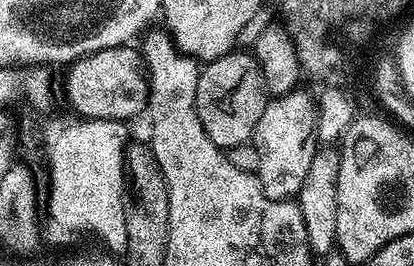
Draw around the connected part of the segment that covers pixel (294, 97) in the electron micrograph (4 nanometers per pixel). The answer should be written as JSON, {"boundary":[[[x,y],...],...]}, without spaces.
{"boundary":[[[294,90],[284,96],[273,96],[263,110],[263,118],[259,118],[259,126],[255,133],[255,145],[259,152],[259,166],[255,173],[261,182],[261,189],[272,200],[288,200],[296,197],[303,186],[303,178],[307,178],[307,170],[311,166],[311,158],[319,150],[317,136],[317,105],[302,90]]]}

